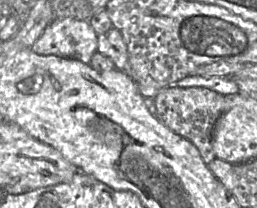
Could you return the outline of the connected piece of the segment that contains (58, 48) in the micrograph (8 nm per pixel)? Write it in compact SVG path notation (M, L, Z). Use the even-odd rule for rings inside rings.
M55 19L31 49L39 55L55 55L89 64L97 51L98 35L88 21Z

